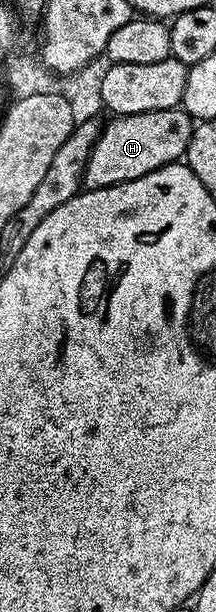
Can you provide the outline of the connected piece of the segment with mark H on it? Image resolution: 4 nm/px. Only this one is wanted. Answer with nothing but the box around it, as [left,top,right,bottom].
[83,107,194,191]

